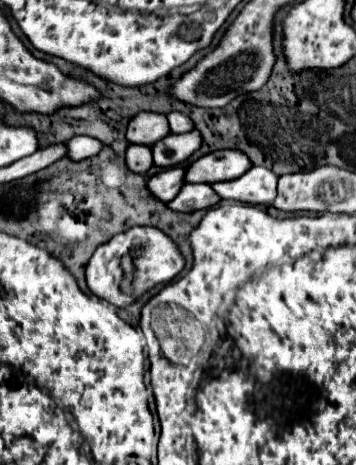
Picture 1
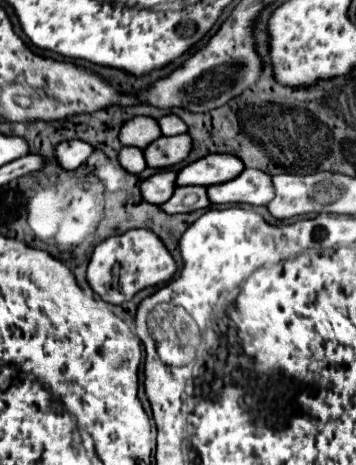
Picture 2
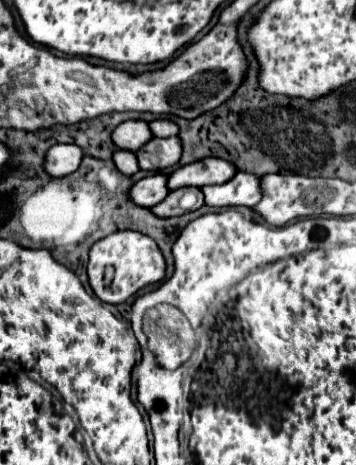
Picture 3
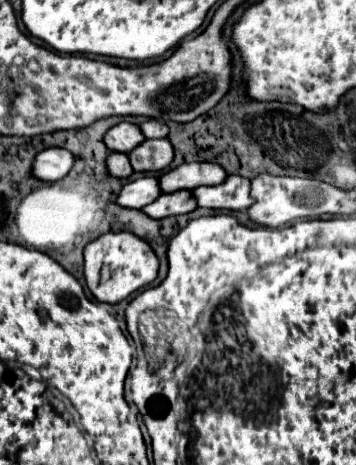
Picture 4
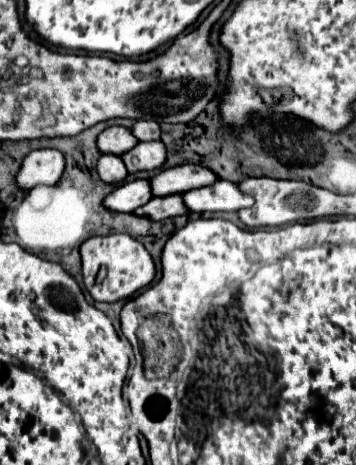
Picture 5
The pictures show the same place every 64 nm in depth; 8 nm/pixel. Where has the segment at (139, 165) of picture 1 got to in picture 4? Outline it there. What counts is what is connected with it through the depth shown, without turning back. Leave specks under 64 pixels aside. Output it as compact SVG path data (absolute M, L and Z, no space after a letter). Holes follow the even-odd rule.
M110 152L106 164L108 164L108 172L116 178L122 178L122 180L134 172L128 154L122 154L122 152Z

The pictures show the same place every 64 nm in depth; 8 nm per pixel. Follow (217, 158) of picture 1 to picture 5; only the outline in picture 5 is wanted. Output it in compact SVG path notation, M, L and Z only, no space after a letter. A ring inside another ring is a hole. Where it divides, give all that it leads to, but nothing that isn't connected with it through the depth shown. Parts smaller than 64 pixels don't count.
M182 164L176 168L162 170L150 182L152 182L154 196L170 196L170 194L182 194L182 192L188 192L194 188L210 186L216 180L218 180L218 174L206 166Z

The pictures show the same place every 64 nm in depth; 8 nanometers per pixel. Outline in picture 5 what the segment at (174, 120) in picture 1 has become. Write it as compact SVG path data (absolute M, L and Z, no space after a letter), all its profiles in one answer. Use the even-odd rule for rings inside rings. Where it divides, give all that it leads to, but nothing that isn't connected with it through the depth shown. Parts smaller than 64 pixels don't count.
M138 120L134 126L132 126L132 134L144 142L144 140L160 140L160 124L154 122L154 120Z

